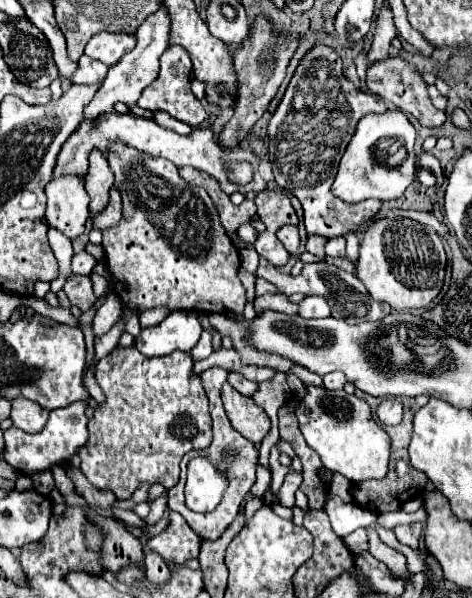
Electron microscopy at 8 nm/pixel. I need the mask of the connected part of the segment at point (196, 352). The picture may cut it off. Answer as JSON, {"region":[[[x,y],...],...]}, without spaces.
{"region":[[[204,331],[204,335],[200,337],[198,345],[190,351],[190,355],[192,355],[192,359],[196,361],[196,359],[204,359],[204,357],[208,357],[212,351],[214,351],[214,349],[212,349],[212,335],[210,335],[208,331]]]}

